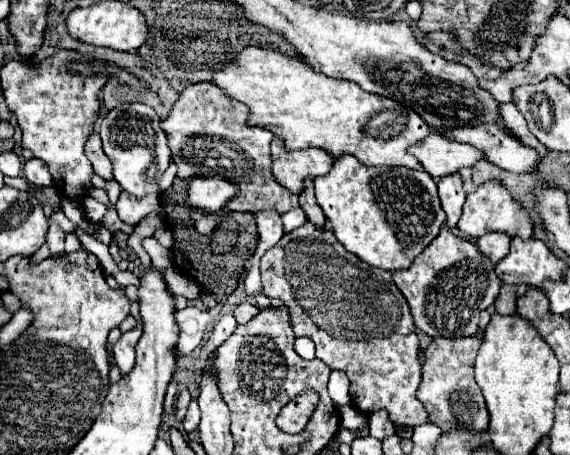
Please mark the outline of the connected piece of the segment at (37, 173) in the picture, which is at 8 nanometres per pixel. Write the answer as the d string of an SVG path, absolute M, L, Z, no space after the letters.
M38 158L26 160L22 172L24 172L24 178L34 186L54 186L54 180L48 172L48 166Z

